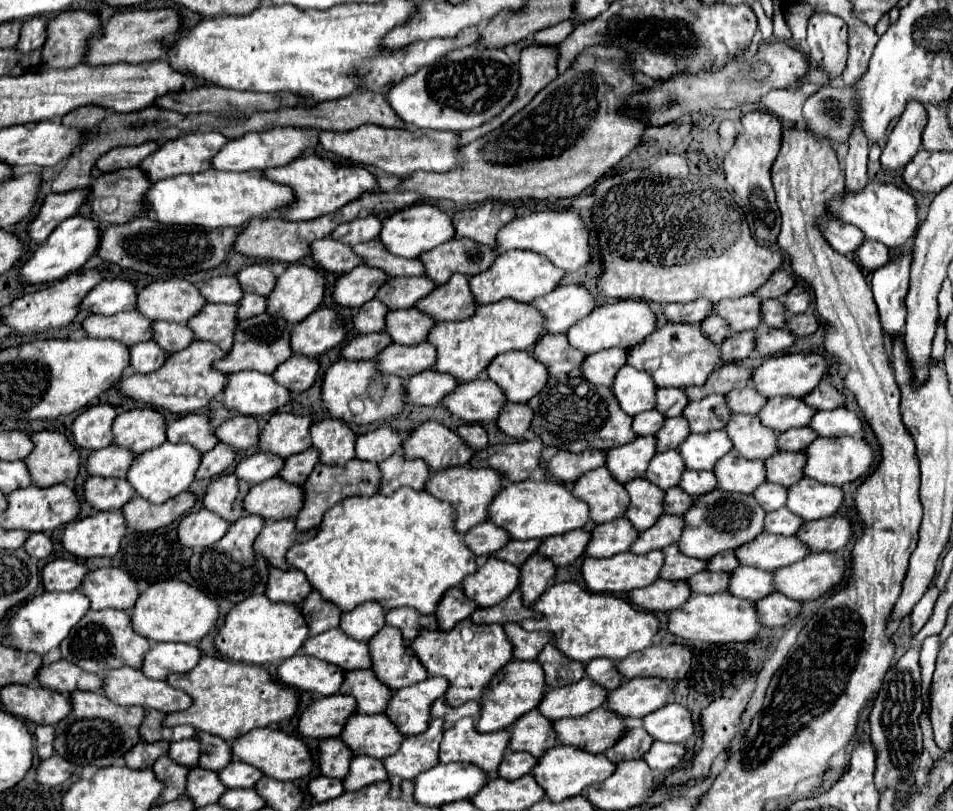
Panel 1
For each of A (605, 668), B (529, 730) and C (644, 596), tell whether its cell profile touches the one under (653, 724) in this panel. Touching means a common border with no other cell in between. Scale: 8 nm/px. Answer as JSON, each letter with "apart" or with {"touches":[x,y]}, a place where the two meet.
{"A":"apart","B":"apart","C":"apart"}

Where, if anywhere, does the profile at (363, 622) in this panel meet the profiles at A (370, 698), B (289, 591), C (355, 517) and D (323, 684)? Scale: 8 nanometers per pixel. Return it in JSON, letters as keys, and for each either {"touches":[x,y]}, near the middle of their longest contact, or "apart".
{"A":"apart","B":"apart","C":{"touches":[366,602]},"D":"apart"}

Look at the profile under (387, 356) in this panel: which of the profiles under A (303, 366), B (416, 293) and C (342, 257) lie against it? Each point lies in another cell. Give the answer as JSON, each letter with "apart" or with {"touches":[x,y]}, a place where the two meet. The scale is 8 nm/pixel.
{"A":"apart","B":"apart","C":"apart"}

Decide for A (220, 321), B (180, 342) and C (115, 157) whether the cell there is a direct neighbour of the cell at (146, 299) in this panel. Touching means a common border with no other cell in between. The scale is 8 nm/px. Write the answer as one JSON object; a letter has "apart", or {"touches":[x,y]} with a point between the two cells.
{"A":{"touches":[196,314]},"B":{"touches":[169,321]},"C":"apart"}

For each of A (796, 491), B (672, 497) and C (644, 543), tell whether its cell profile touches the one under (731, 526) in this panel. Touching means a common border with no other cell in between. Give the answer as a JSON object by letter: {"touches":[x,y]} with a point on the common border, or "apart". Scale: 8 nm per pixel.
{"A":"apart","B":{"touches":[689,507]},"C":{"touches":[681,529]}}

